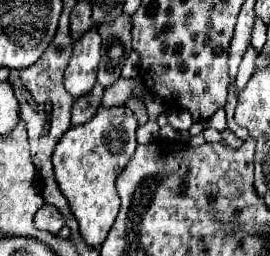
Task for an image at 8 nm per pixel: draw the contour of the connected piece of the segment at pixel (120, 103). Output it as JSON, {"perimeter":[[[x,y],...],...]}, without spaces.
{"perimeter":[[[118,79],[116,85],[108,87],[102,97],[102,107],[124,107],[128,99],[132,99],[132,91],[136,89],[138,79]]]}

